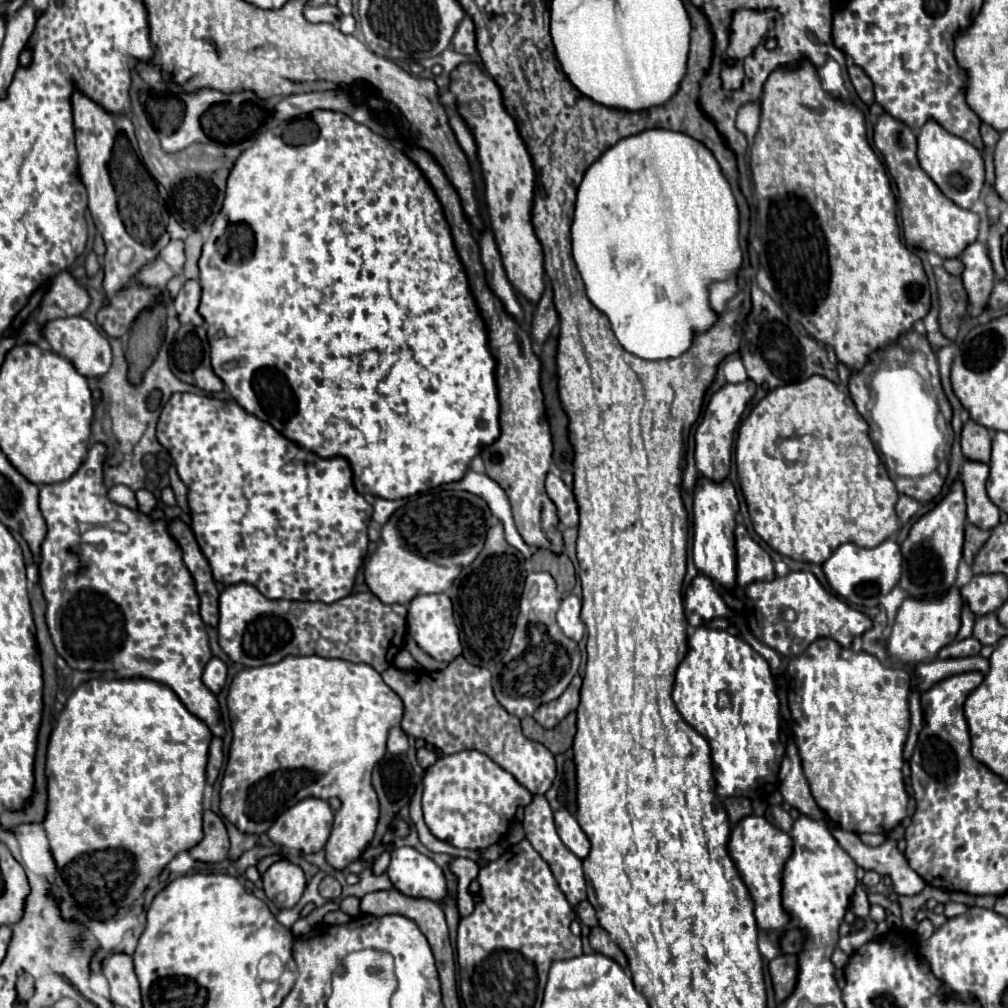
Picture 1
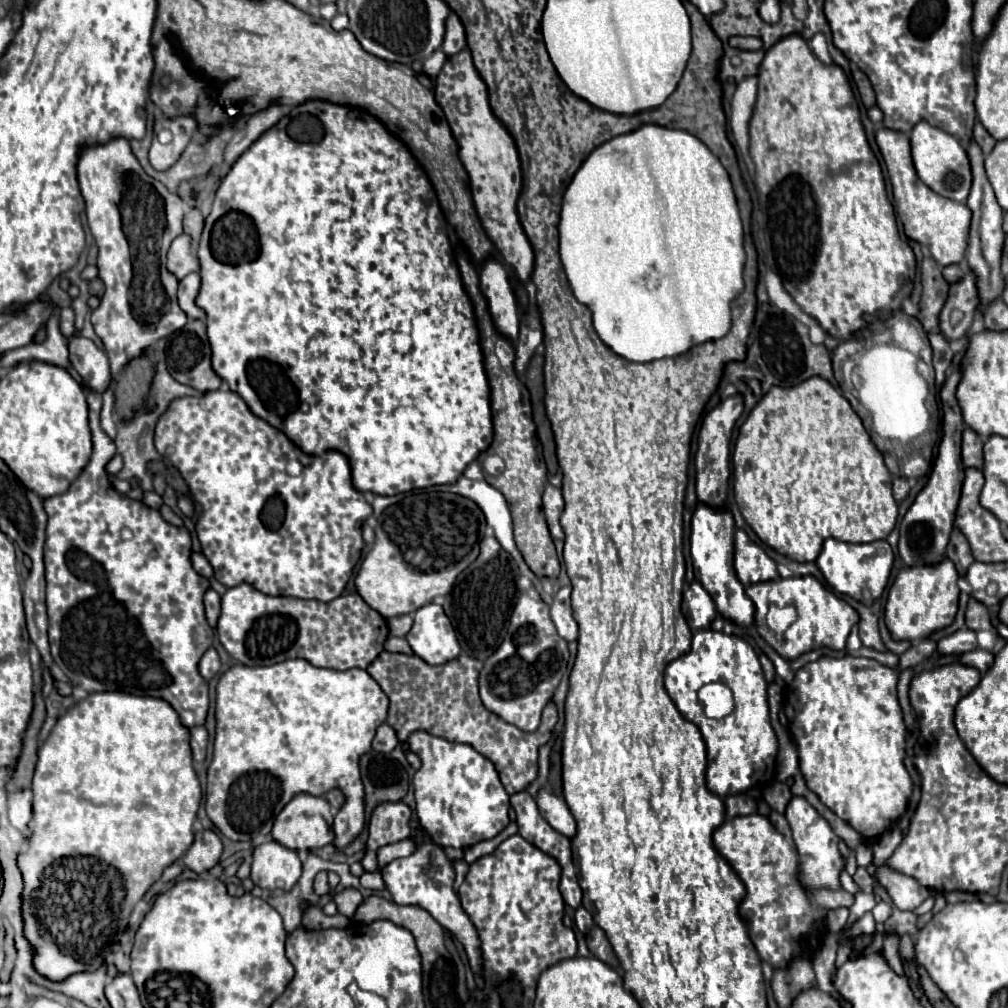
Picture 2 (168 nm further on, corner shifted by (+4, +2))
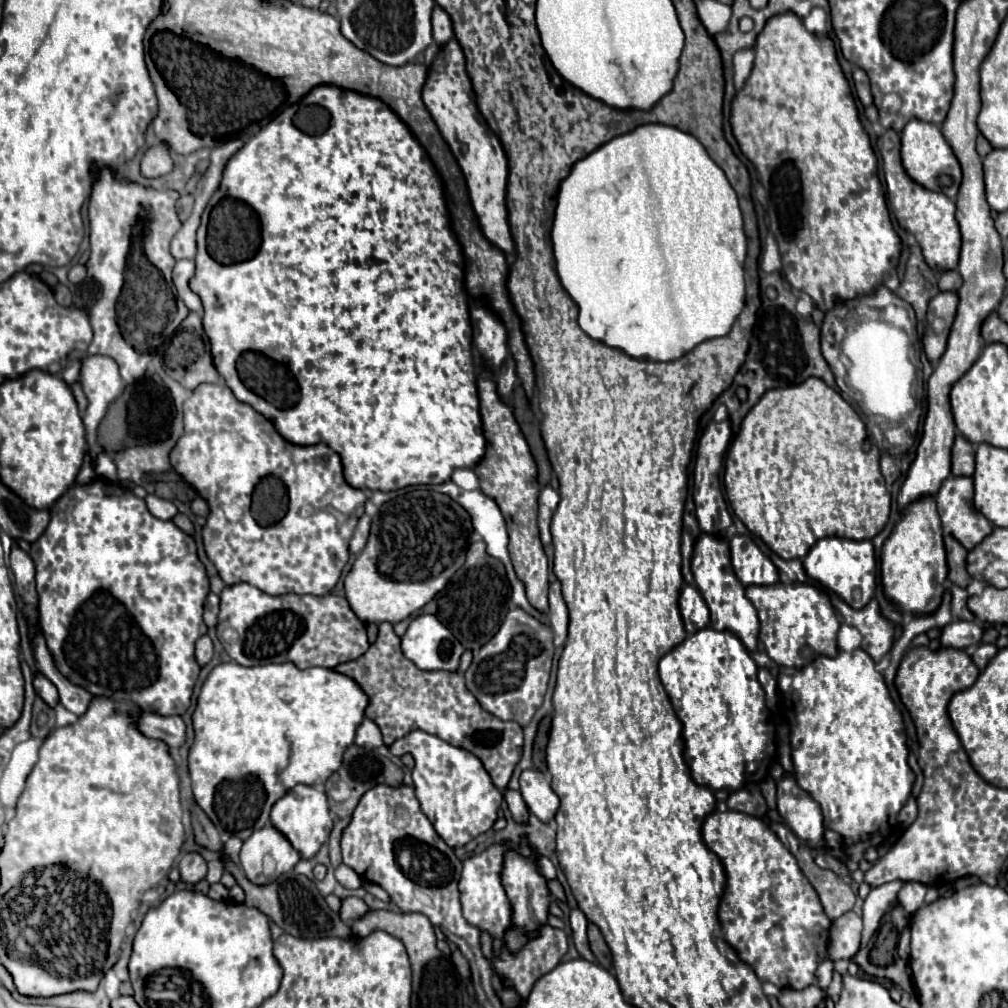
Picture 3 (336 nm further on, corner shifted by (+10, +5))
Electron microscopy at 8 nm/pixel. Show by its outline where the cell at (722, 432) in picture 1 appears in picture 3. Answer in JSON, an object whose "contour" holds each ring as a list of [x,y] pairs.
{"contour":[[[711,421],[709,423],[709,427],[705,429],[705,433],[699,439],[697,461],[695,461],[695,479],[693,479],[693,497],[695,497],[699,527],[703,529],[703,533],[715,535],[719,539],[727,539],[727,529],[733,525],[731,515],[727,511],[727,503],[725,503],[723,493],[721,493],[721,481],[719,481],[723,457],[725,457],[725,451],[729,447],[729,439],[731,439],[729,421],[723,421],[723,423]]]}

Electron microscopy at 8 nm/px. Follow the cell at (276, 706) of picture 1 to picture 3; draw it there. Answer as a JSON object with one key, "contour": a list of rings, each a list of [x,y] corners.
{"contour":[[[235,661],[213,667],[201,685],[197,707],[193,711],[193,745],[189,747],[189,775],[197,805],[213,821],[219,833],[227,833],[245,841],[253,829],[261,829],[269,821],[269,811],[285,791],[297,783],[321,785],[327,781],[339,761],[343,749],[353,745],[355,729],[363,721],[367,695],[351,681],[351,677],[325,667],[297,669],[291,663],[243,667]]]}

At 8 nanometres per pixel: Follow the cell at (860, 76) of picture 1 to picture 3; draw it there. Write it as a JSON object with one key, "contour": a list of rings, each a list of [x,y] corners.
{"contour":[[[855,67],[853,69],[853,81],[855,81],[855,89],[857,89],[857,97],[861,99],[861,103],[865,107],[869,107],[873,103],[873,95],[871,95],[871,87],[869,87],[869,77],[867,73],[863,73],[863,69]]]}

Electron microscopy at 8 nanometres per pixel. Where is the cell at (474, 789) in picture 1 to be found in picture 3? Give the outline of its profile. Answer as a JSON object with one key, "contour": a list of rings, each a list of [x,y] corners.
{"contour":[[[411,731],[389,745],[389,751],[397,757],[411,753],[415,759],[413,785],[423,813],[435,825],[435,831],[449,847],[465,847],[477,835],[489,831],[497,821],[497,811],[503,793],[495,789],[483,763],[465,749],[453,747],[447,741],[429,735],[425,731]]]}

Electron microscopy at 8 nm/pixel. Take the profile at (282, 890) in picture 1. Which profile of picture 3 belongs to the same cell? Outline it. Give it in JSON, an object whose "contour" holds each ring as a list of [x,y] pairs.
{"contour":[[[273,825],[261,827],[251,833],[251,837],[243,843],[241,853],[239,853],[241,867],[251,883],[265,885],[269,881],[263,875],[263,857],[265,855],[271,855],[275,859],[277,875],[291,871],[301,859],[301,855],[293,849],[293,845],[287,841],[287,837],[283,833],[279,833]]]}

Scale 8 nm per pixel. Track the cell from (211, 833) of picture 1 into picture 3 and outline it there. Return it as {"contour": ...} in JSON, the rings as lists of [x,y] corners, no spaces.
{"contour":[[[185,853],[179,861],[179,873],[181,873],[183,883],[195,885],[201,879],[205,879],[207,863],[203,861],[203,857],[199,853]]]}

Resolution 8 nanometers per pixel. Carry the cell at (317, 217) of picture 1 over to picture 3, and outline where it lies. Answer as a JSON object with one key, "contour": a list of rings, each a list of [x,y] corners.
{"contour":[[[319,85],[307,93],[299,105],[287,107],[279,117],[269,121],[235,153],[235,157],[231,157],[211,205],[219,205],[221,199],[247,203],[261,223],[255,227],[251,215],[241,217],[235,211],[211,211],[203,251],[205,257],[201,255],[201,259],[197,259],[197,271],[189,283],[205,307],[203,327],[211,341],[213,363],[225,377],[233,395],[269,419],[287,441],[295,445],[327,443],[339,453],[345,479],[351,487],[393,491],[409,485],[443,483],[451,479],[455,469],[473,469],[485,455],[485,437],[479,417],[475,359],[471,357],[473,329],[465,285],[461,285],[465,279],[463,255],[459,265],[459,241],[451,229],[439,173],[409,127],[379,99],[335,85]]]}

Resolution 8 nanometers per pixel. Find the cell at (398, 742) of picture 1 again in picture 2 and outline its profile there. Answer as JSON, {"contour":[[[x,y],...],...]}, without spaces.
{"contour":[[[381,724],[377,728],[375,740],[373,740],[373,750],[377,750],[377,752],[391,752],[397,744],[399,744],[399,740],[397,740],[395,730],[389,724]]]}

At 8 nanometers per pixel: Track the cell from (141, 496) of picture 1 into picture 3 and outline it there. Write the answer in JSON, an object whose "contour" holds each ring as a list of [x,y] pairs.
{"contour":[[[147,495],[145,501],[147,501],[149,511],[151,511],[157,519],[169,521],[169,519],[173,519],[173,517],[177,515],[177,507],[175,507],[171,501],[167,501],[167,499],[161,499],[161,497],[157,497],[157,495]]]}

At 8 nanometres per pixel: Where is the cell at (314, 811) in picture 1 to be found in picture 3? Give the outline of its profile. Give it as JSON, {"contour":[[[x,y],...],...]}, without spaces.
{"contour":[[[295,785],[291,791],[287,791],[271,811],[271,823],[277,827],[289,841],[291,845],[301,853],[303,859],[311,859],[319,853],[321,845],[327,843],[329,833],[333,829],[333,819],[327,807],[327,797],[323,791],[309,787],[309,785]]]}

